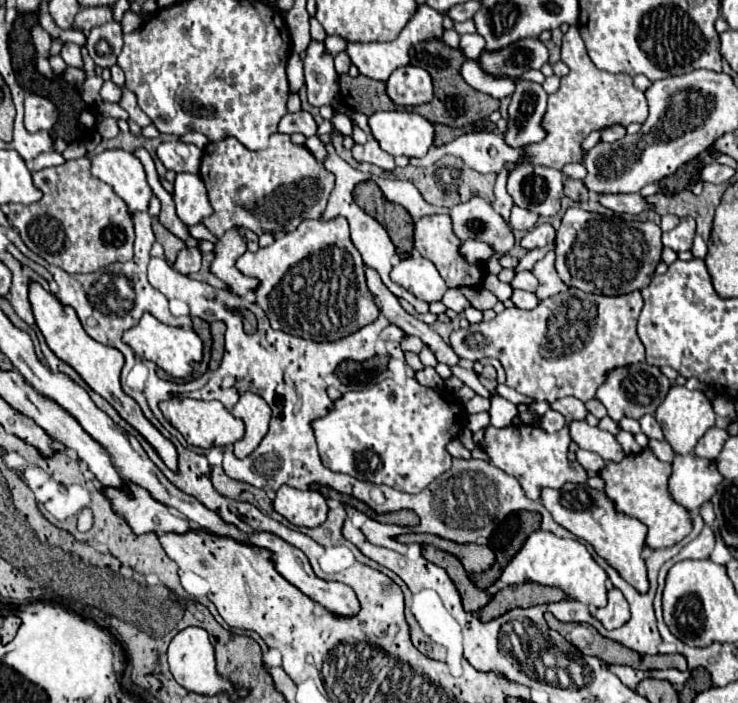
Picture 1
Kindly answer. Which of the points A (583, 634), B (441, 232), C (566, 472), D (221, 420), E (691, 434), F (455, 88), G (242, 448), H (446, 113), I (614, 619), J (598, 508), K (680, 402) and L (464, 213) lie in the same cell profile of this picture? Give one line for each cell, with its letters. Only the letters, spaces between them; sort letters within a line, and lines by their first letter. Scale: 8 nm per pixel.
A
B
C
D
E K
F H
G
I
J
L

